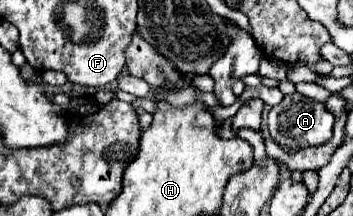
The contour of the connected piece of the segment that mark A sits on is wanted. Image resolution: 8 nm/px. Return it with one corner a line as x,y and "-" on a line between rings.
294,92
290,96
284,96
280,104
276,104
268,112
268,132
274,138
274,142
286,150
300,150
308,146
324,144
332,138
332,114
324,108
322,102
316,102
300,92

